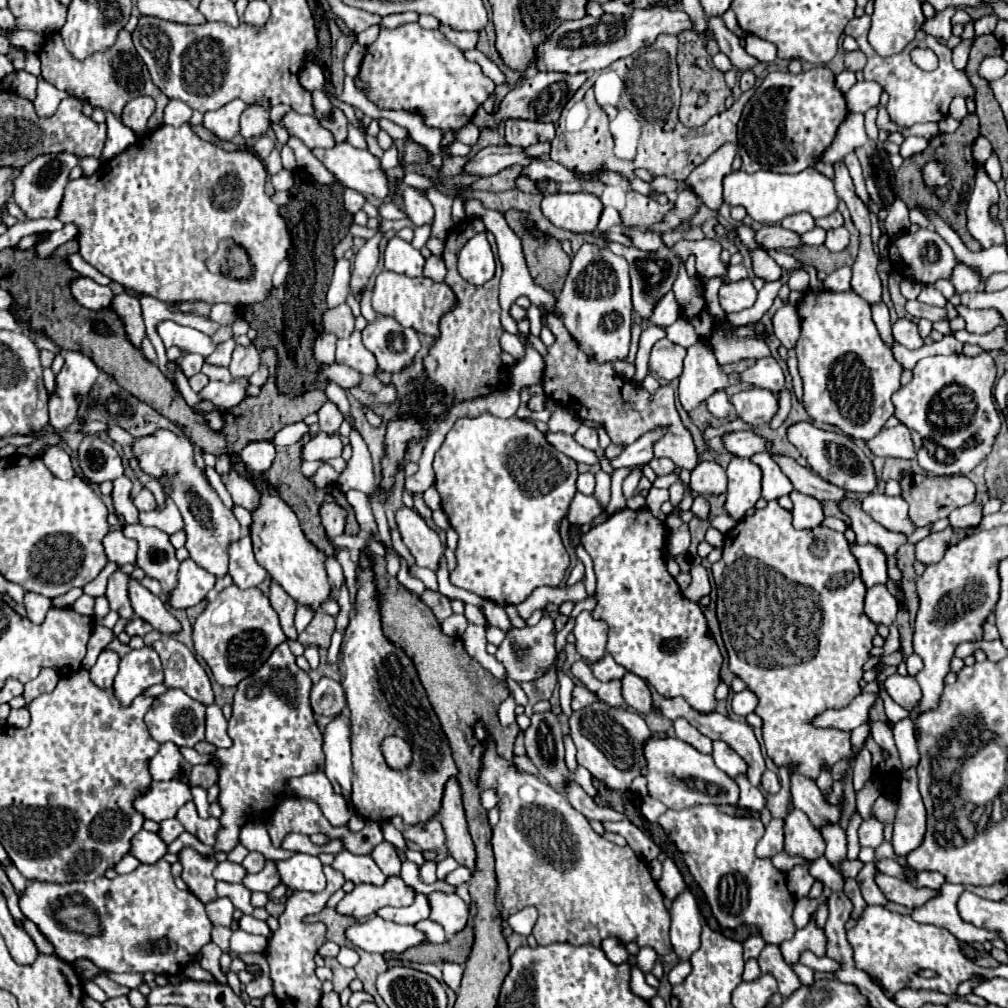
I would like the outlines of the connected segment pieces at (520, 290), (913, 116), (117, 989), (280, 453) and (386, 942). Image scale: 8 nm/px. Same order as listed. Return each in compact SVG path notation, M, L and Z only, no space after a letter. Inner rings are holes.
M476 198L472 200L466 200L464 202L464 210L466 210L466 216L478 216L484 224L486 224L486 230L494 234L496 238L496 244L498 244L498 256L500 256L500 262L502 262L502 280L500 280L500 306L502 306L502 326L506 332L510 332L510 326L508 326L508 318L510 318L510 306L514 304L514 300L520 295L528 296L530 302L534 306L540 308L542 314L556 314L558 316L558 310L556 310L556 298L554 294L546 292L544 288L536 284L528 272L528 266L526 266L526 260L524 260L524 250L522 250L522 242L518 238L518 234L506 224L504 220L504 214L498 212L498 210L488 210L484 208L484 204Z
M864 14L864 16L860 16L860 18L852 18L852 20L846 24L844 34L852 36L852 38L858 42L860 50L862 50L862 52L866 54L866 58L868 58L868 64L866 64L866 68L864 68L864 78L878 82L878 84L888 92L890 100L888 100L888 106L886 106L886 108L888 108L890 118L892 118L896 124L910 128L912 124L938 122L938 120L942 120L942 118L948 114L948 106L950 106L950 102L952 102L954 96L964 94L964 98L966 98L966 96L972 96L972 94L974 94L974 92L972 92L972 84L964 78L962 72L958 72L958 70L954 68L954 64L952 64L952 52L950 52L946 46L942 46L934 36L926 34L924 30L920 30L920 32L916 34L916 38L914 38L902 52L884 58L884 56L880 56L880 54L868 44L868 40L866 40L868 28L870 28L870 16ZM912 46L928 46L928 48L932 48L932 50L936 52L938 60L940 60L938 68L932 70L932 72L924 72L924 70L920 70L920 68L912 68L912 60L910 60L910 50L912 50Z
M96 976L94 978L96 980L96 984L112 998L112 996L126 996L128 992L130 992L130 988L126 988L126 986L120 986L120 984L116 984L116 982L112 982L108 976Z
M298 442L298 444L294 444L294 446L288 446L288 448L284 448L284 446L280 446L280 448L276 448L276 460L274 460L274 464L272 464L272 468L270 468L270 476L268 476L268 472L264 474L264 478L274 486L274 488L278 488L278 492L280 492L280 496L282 496L282 500L296 512L296 516L298 516L298 520L300 520L300 528L302 528L302 532L304 532L304 536L318 548L318 550L322 550L324 554L328 554L328 556L332 556L334 552L336 552L336 548L328 542L328 538L326 538L326 532L324 532L324 528L322 528L322 524L320 524L320 516L318 516L318 508L324 504L324 502L328 502L328 500L334 500L336 504L340 504L342 508L346 508L348 510L348 518L346 518L346 534L356 534L358 532L358 526L356 526L356 516L354 516L354 510L352 510L352 506L346 502L346 496L336 488L336 486L328 486L328 488L316 488L304 474L302 474L302 470L300 470L300 464L302 464L302 448L304 448L304 444L308 444L308 442Z
M372 916L364 922L354 922L346 930L346 938L364 952L404 952L410 946L424 942L424 934L414 926L396 924L390 920L382 920L380 916Z

